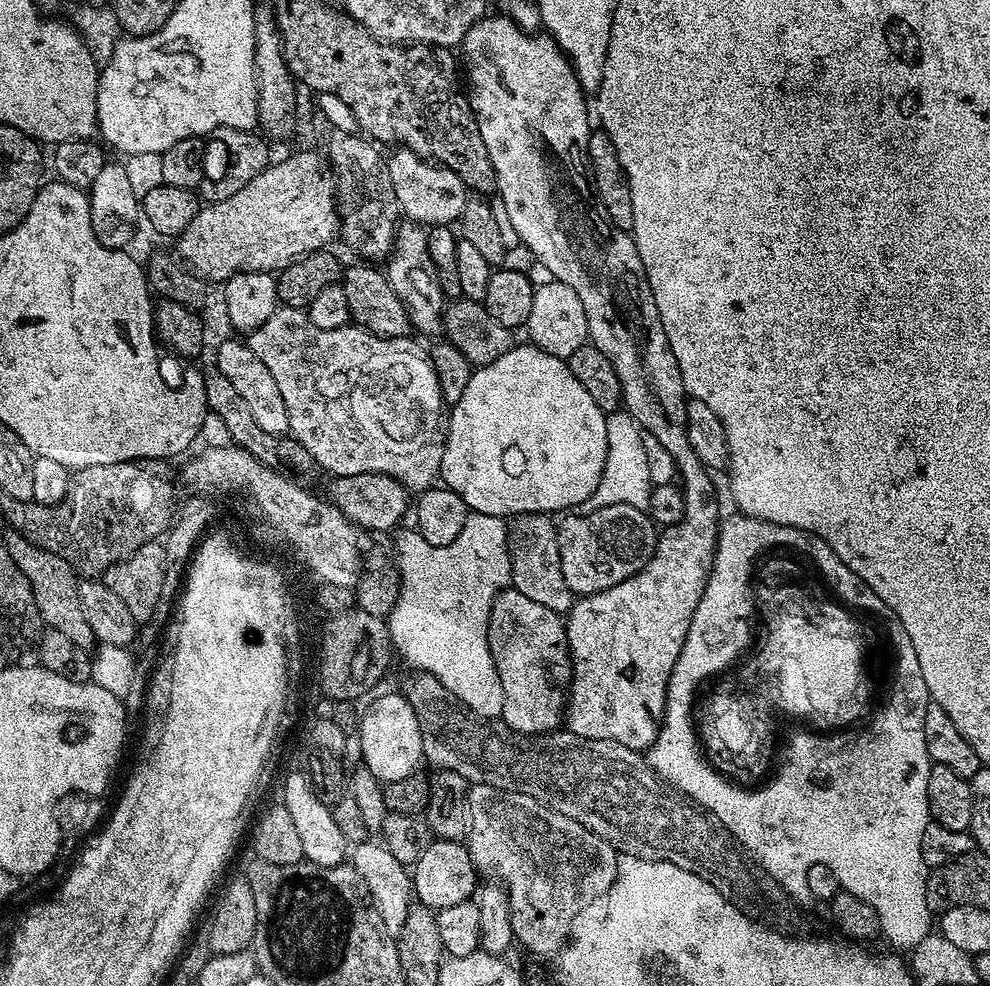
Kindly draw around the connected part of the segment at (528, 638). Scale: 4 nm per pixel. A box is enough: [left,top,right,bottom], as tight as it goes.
[488,587,572,738]

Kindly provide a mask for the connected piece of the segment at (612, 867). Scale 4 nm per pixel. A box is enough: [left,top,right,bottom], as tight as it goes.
[466,784,618,956]

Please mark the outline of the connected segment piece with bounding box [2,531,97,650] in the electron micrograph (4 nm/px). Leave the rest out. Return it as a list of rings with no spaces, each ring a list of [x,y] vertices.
[[[9,531],[7,535],[8,537],[3,537],[2,542],[8,547],[10,558],[14,558],[18,570],[26,574],[26,582],[30,582],[34,590],[34,602],[38,602],[41,621],[48,628],[66,634],[66,638],[70,638],[74,646],[91,649],[97,639],[90,630],[90,622],[86,622],[86,614],[82,614],[77,573],[62,558],[50,554],[50,550],[42,550],[42,546],[34,546],[34,542],[22,538],[22,534]]]

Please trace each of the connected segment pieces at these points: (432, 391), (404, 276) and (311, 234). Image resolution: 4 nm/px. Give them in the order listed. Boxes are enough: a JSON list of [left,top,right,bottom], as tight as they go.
[[246,306,446,490],[386,222,446,332],[178,150,340,282]]

